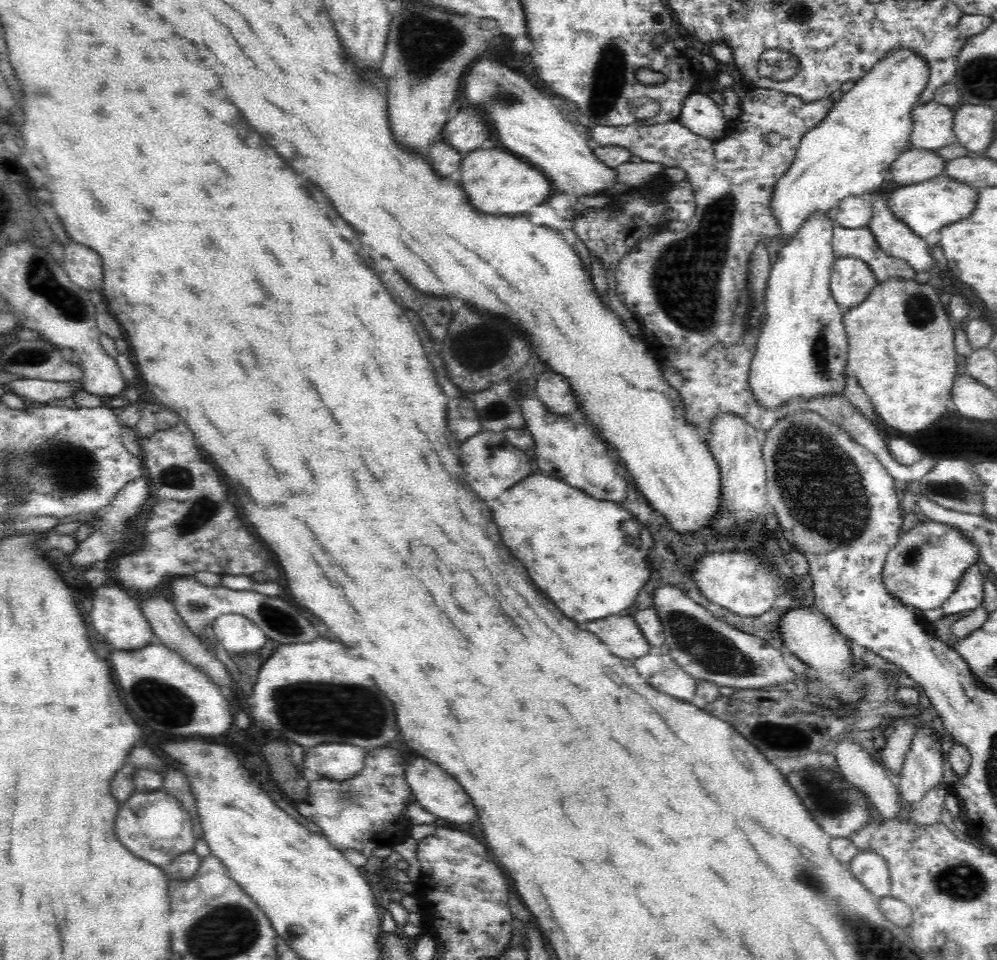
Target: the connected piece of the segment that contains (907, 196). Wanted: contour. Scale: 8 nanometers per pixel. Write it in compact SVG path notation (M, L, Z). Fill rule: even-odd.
M942 174L924 182L902 186L888 195L887 200L888 207L896 218L902 219L918 236L926 237L930 232L940 231L944 226L950 226L962 218L968 218L978 204L978 194L980 194L978 187Z

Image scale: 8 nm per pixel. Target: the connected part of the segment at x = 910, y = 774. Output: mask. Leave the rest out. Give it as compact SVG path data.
M926 726L917 729L895 780L907 808L914 808L942 779L944 752Z

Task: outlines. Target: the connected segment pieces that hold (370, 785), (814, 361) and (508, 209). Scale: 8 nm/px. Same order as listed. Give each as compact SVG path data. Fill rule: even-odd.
M376 748L370 750L365 758L364 768L348 780L330 780L313 777L316 788L310 786L305 800L296 804L299 814L308 818L322 829L328 843L338 851L354 849L370 854L370 846L375 848L392 847L410 837L412 824L406 820L406 807L415 802L414 795L406 780L405 768L410 756L406 758L394 748Z
M812 213L804 225L798 232L781 248L779 255L774 260L774 265L771 266L769 277L767 280L767 290L765 292L765 318L766 321L760 326L760 334L756 340L756 354L754 354L751 370L749 373L749 386L753 391L756 403L768 409L777 409L782 403L789 401L792 398L820 398L820 396L832 396L832 394L843 394L844 386L846 386L847 364L848 364L848 341L846 329L843 321L844 309L836 302L830 290L830 282L833 270L834 261L838 258L834 254L833 249L833 228L834 220L828 217L828 213Z
M473 150L464 158L462 168L462 186L470 194L472 204L488 214L522 214L529 212L532 206L544 203L550 196L551 181L538 168L520 162L516 156L504 150Z

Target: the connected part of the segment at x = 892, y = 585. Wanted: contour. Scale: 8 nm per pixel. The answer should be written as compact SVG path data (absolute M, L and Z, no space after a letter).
M921 521L902 533L898 544L888 552L882 581L888 593L914 610L941 607L960 584L964 572L981 562L978 547L964 532L942 521Z

